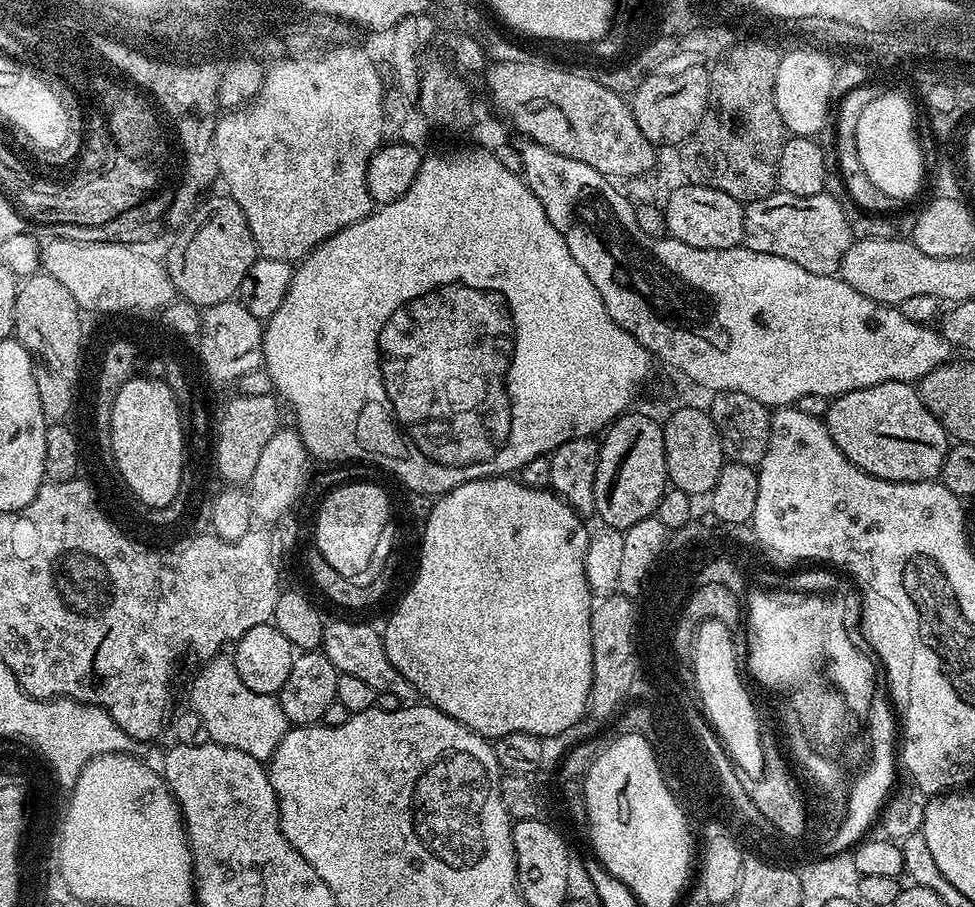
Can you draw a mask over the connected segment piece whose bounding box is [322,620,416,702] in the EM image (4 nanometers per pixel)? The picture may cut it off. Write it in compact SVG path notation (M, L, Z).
M346 620L329 621L324 628L322 651L341 675L360 678L380 693L394 694L401 702L411 701L415 697L416 691L412 683L390 662L383 635L368 624Z

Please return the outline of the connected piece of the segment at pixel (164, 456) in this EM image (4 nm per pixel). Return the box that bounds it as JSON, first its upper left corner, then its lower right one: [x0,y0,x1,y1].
[111,375,186,504]

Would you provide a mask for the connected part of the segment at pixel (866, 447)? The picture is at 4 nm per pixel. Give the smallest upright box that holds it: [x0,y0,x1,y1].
[826,380,950,482]

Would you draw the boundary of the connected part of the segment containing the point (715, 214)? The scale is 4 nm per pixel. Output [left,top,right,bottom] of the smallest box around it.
[662,182,745,250]

